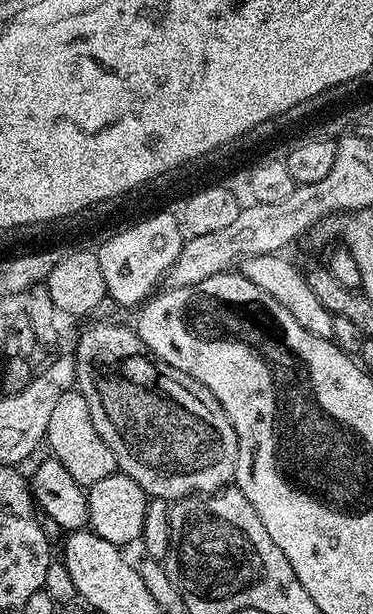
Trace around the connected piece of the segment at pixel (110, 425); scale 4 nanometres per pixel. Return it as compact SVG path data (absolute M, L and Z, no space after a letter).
M95 323L80 333L73 354L77 390L89 405L93 426L101 433L101 441L113 449L116 468L133 477L148 496L168 501L206 497L234 480L239 442L225 409L201 381L148 353L138 330L119 323Z

